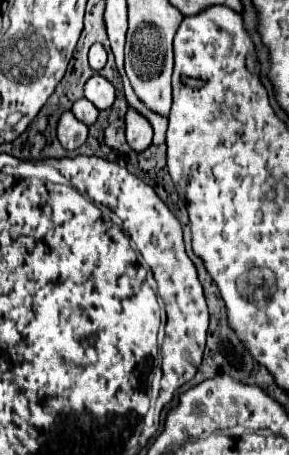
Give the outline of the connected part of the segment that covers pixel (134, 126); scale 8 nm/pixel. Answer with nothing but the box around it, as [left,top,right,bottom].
[125,107,153,151]

